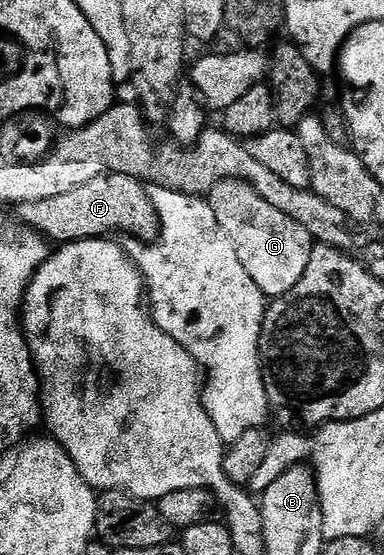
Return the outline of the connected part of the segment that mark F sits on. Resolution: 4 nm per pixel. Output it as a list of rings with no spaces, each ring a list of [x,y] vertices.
[[[115,172],[92,178],[92,182],[84,182],[84,186],[76,186],[76,190],[71,190],[69,194],[60,194],[57,198],[44,198],[44,202],[24,202],[17,205],[16,212],[21,223],[58,246],[77,240],[110,238],[114,236],[113,232],[134,236],[130,238],[138,242],[153,242],[162,229],[147,189],[131,176]]]

